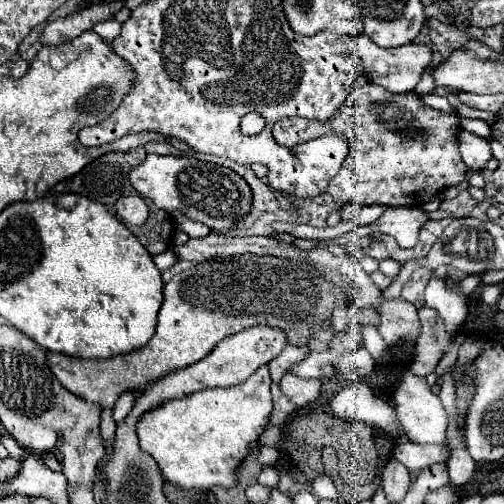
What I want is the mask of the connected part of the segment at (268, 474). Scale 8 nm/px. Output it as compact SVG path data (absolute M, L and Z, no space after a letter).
M265 468L265 470L259 474L259 484L267 486L267 488L277 488L277 484L279 484L279 474L277 474L273 468Z

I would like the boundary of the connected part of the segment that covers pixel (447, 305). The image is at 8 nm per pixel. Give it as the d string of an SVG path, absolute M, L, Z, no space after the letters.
M431 274L429 284L425 288L425 304L439 312L449 336L455 336L459 332L459 328L465 320L465 314L467 314L465 296L447 290L443 278Z

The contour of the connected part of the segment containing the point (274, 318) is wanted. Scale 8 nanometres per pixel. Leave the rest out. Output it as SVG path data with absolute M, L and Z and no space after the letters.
M235 254L193 264L175 274L163 292L165 300L159 310L157 332L145 348L107 360L83 360L49 352L49 368L57 380L83 400L103 406L103 446L115 438L113 406L121 394L137 394L151 380L199 362L223 338L251 326L277 326L285 332L287 344L307 346L313 328L331 322L331 314L339 304L353 304L349 294L325 280L311 264L257 254Z

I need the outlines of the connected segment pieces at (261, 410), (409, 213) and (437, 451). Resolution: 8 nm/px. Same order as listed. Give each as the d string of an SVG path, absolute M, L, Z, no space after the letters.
M263 366L243 384L207 388L185 400L171 400L139 420L139 444L157 460L167 482L183 488L233 488L237 486L237 468L247 458L251 444L261 438L273 412L269 388L269 370Z
M387 208L379 220L365 230L383 232L397 240L401 248L413 248L419 242L419 230L429 220L429 214L419 208Z
M407 442L407 444L399 444L393 450L395 458L409 470L419 470L419 468L427 468L433 464L439 464L445 460L445 450L441 446L423 446L423 444L415 444L415 442Z

